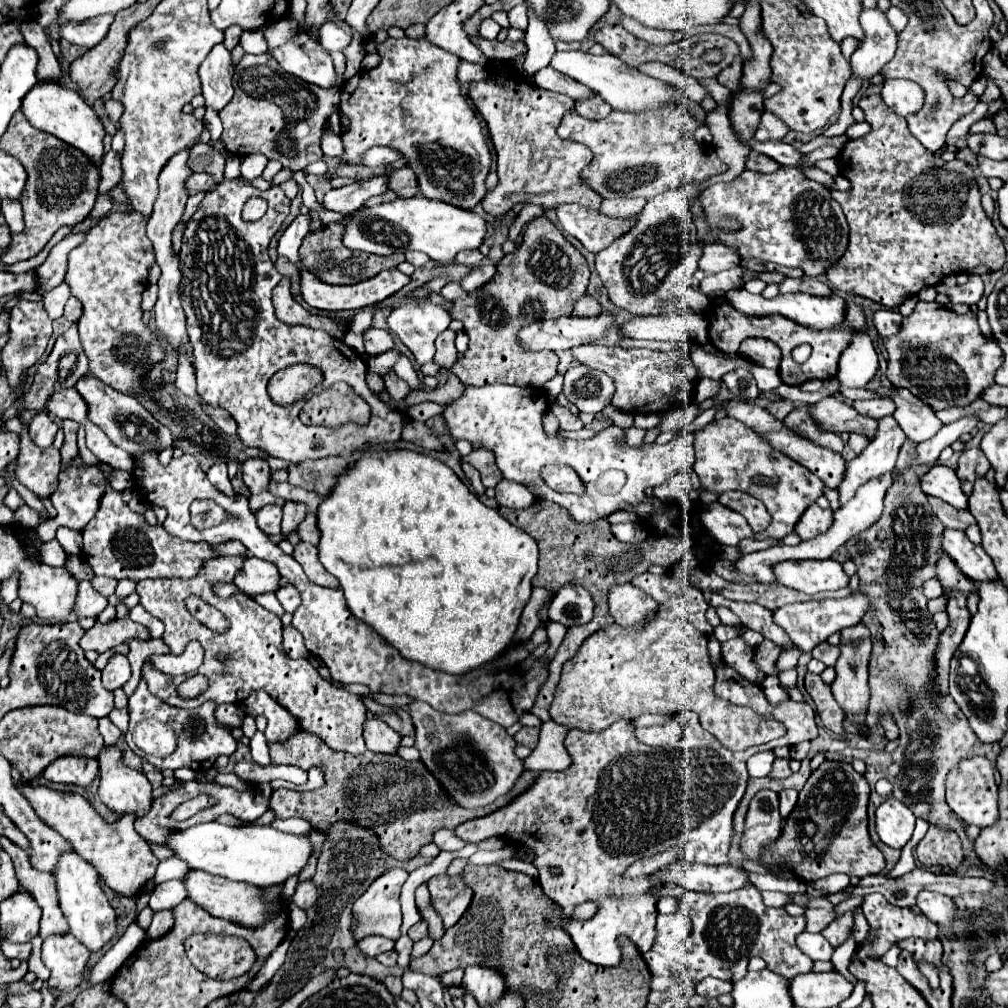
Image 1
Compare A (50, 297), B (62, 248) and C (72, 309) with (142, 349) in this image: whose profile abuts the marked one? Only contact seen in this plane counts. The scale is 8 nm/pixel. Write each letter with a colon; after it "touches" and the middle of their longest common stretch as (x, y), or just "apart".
A: touches (69, 287)
B: touches (67, 256)
C: touches (81, 306)

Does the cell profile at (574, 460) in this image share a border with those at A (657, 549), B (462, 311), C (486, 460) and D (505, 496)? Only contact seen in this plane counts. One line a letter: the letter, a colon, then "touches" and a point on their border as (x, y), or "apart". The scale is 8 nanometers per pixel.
A: touches (568, 511)
B: touches (504, 383)
C: touches (493, 457)
D: touches (514, 481)

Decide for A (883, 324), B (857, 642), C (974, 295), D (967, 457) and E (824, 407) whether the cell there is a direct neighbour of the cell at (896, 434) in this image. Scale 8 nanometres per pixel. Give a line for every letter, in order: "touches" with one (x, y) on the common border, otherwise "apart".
A: apart
B: apart
C: apart
D: apart
E: touches (874, 431)

